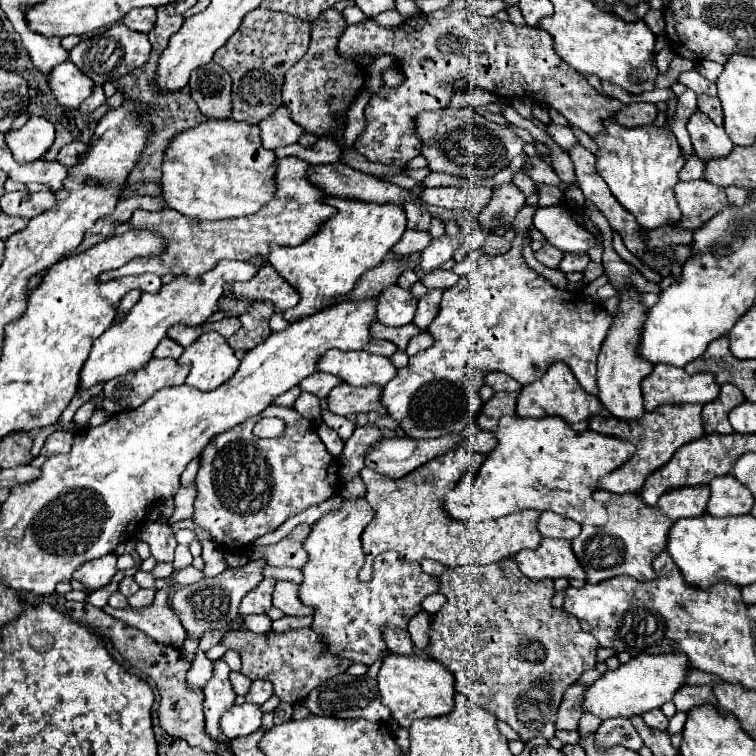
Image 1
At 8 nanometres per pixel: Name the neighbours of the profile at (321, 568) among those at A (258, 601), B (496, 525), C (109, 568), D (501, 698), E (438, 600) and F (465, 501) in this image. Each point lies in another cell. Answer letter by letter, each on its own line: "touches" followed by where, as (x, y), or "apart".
A: apart
B: touches (365, 526)
C: apart
D: touches (438, 583)
E: touches (427, 597)
F: apart

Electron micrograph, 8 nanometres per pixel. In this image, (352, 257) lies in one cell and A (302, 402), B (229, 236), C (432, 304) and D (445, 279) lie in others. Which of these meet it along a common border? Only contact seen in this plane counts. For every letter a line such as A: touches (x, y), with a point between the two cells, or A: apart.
A: apart
B: touches (310, 236)
C: apart
D: apart

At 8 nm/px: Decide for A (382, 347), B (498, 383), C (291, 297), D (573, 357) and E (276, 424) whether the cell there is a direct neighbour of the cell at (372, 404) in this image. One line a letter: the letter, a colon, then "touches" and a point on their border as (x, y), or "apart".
A: apart
B: apart
C: apart
D: touches (381, 402)
E: apart

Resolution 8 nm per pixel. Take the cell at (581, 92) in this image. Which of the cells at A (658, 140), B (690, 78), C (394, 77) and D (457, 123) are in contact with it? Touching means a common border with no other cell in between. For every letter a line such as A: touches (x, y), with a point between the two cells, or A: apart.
A: touches (620, 125)
B: apart
C: touches (400, 84)
D: touches (414, 124)

